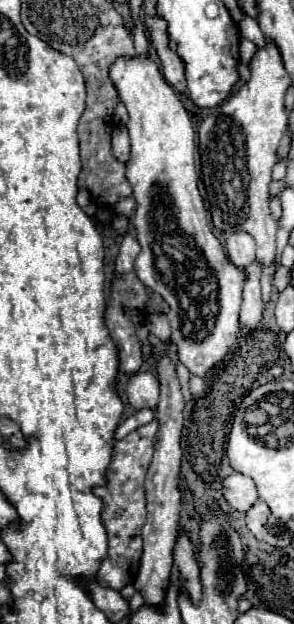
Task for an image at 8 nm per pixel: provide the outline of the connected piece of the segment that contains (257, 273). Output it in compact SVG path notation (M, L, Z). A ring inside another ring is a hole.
M253 261L249 267L245 267L247 281L243 289L243 303L239 313L239 323L243 329L257 329L263 319L263 301L261 301L261 289L259 289L259 277L261 277L261 265Z

